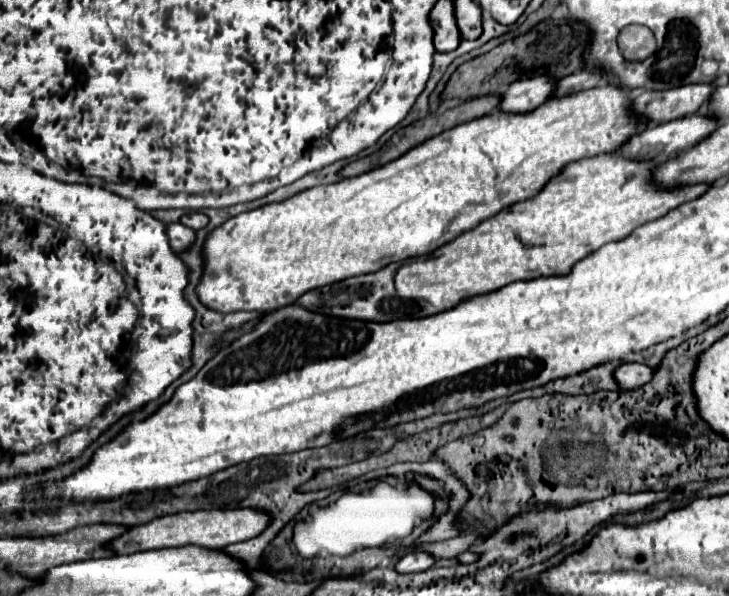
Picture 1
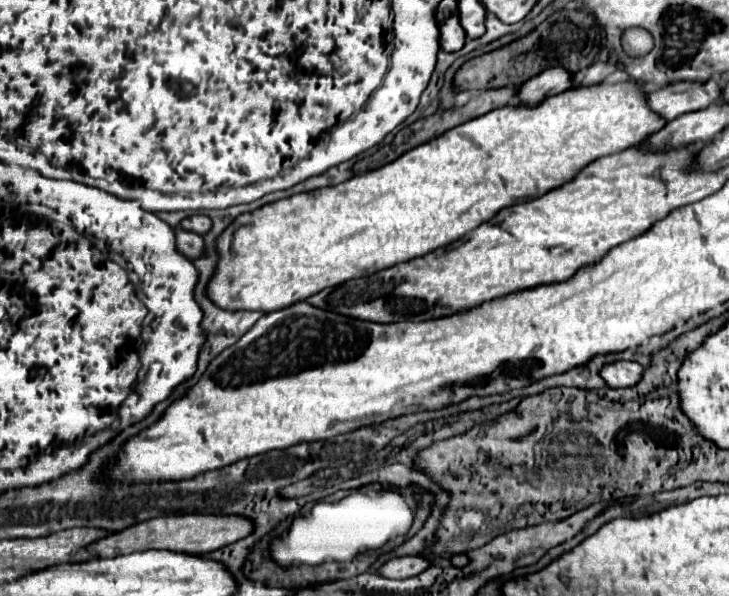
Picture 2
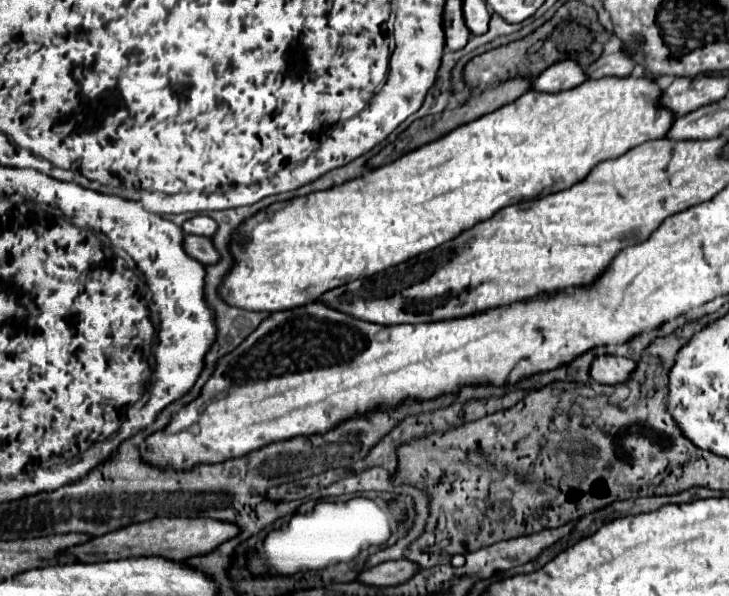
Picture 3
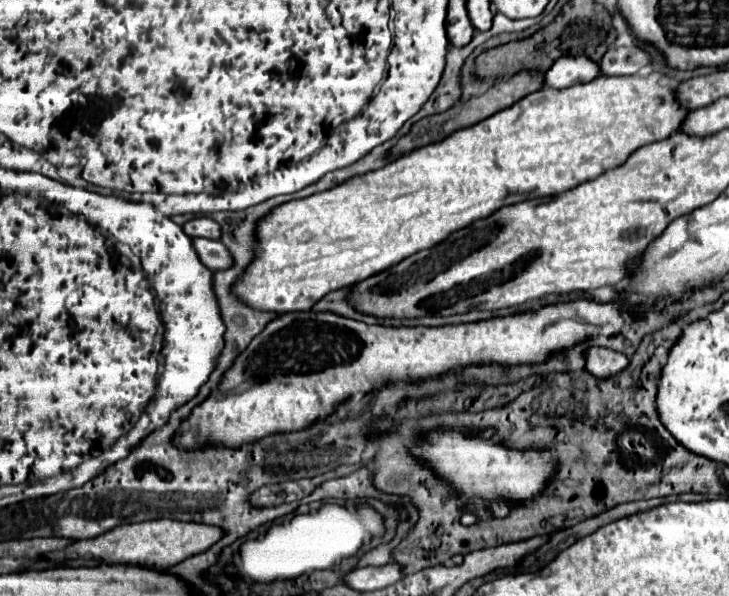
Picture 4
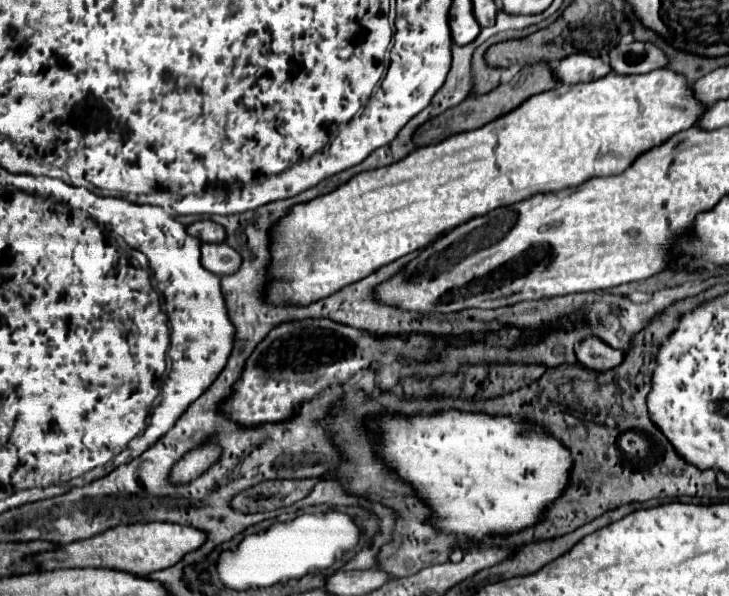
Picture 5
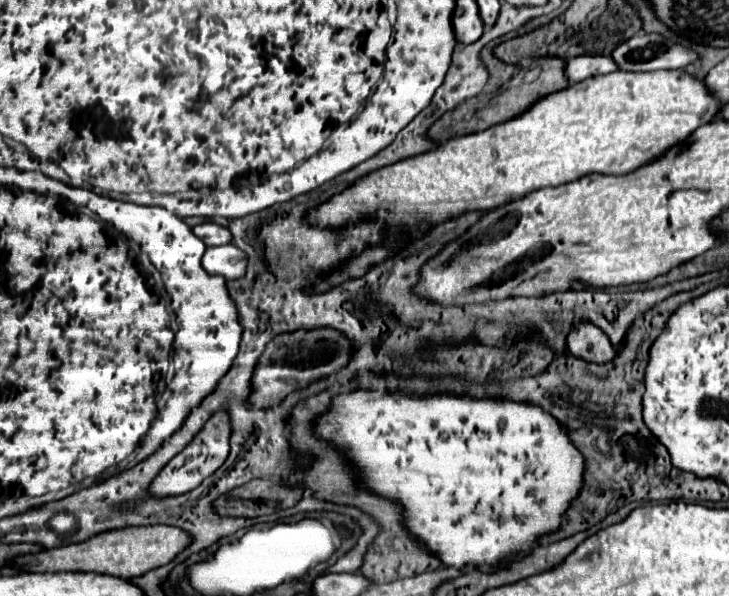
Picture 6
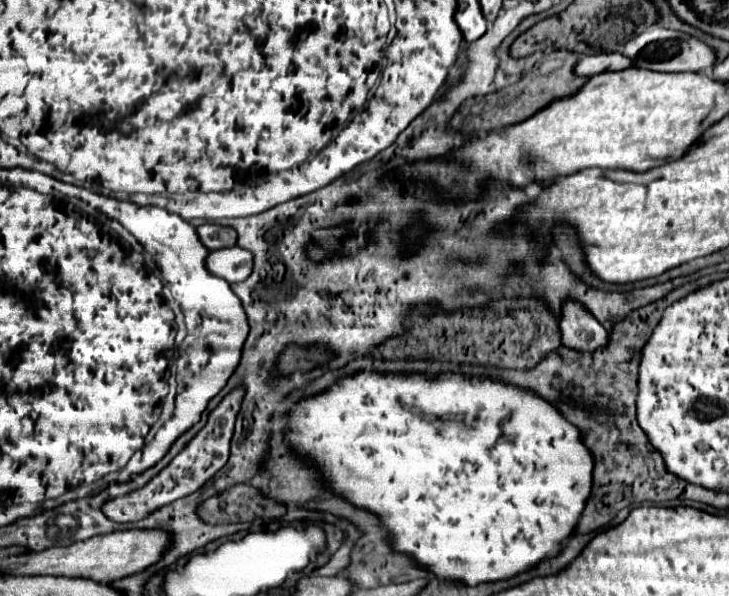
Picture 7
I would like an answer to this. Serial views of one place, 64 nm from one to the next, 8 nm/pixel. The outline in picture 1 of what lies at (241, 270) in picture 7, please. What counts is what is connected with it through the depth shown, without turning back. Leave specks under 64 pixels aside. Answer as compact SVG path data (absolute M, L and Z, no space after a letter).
M174 222L174 224L168 224L168 238L174 252L184 252L192 248L196 240L196 232L192 228L182 226L180 222Z

